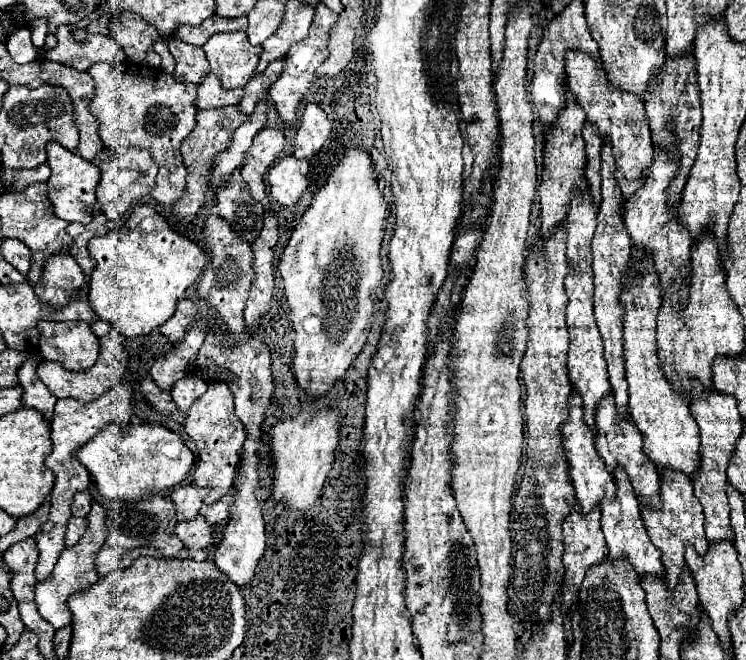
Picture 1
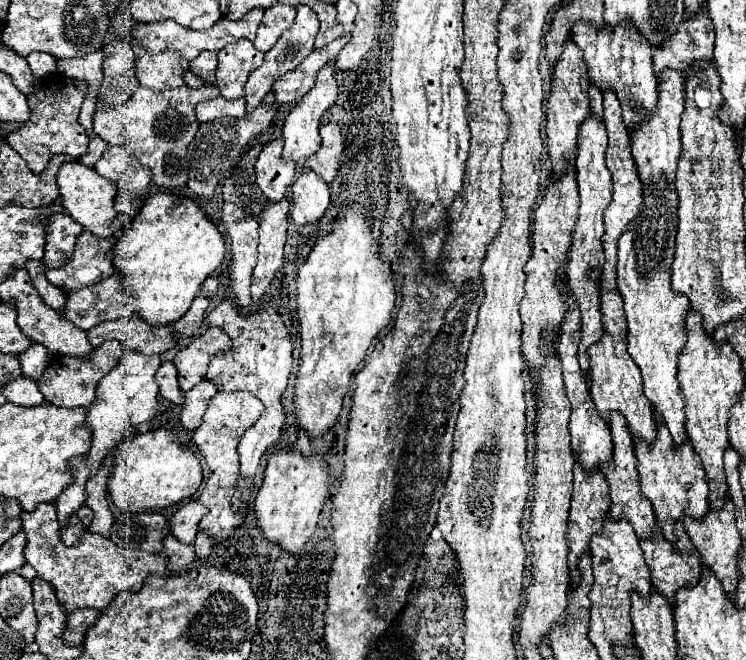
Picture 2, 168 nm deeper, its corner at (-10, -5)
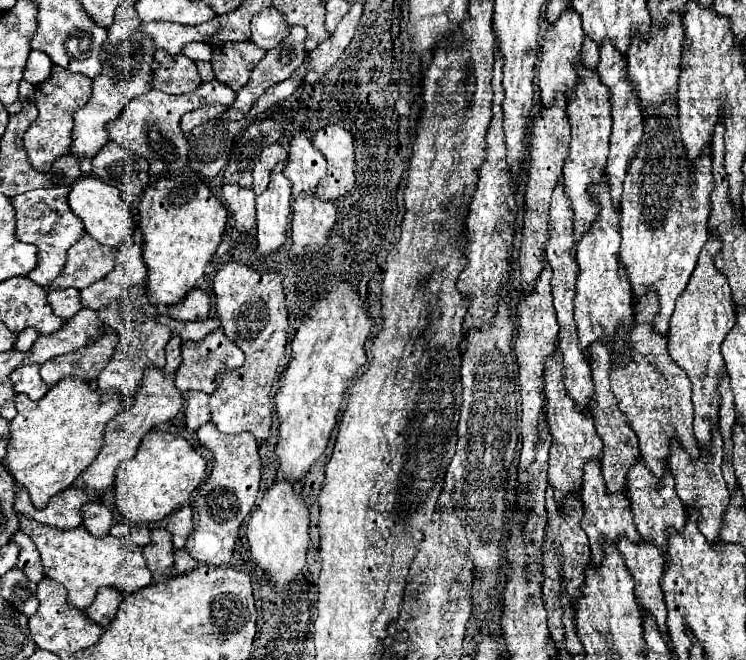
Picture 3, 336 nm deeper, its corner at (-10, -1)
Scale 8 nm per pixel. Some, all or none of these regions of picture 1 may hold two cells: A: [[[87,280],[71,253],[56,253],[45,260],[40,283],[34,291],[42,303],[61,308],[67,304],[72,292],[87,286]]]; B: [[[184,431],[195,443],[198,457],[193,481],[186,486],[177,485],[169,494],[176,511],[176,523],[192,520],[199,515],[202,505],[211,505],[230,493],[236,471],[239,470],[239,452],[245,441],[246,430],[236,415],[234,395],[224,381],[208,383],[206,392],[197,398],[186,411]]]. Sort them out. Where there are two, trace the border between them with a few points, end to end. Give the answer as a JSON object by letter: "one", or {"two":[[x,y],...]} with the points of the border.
{"A":"one","B":{"two":[[191,483],[199,488],[204,487],[207,490],[202,499],[204,504]]}}

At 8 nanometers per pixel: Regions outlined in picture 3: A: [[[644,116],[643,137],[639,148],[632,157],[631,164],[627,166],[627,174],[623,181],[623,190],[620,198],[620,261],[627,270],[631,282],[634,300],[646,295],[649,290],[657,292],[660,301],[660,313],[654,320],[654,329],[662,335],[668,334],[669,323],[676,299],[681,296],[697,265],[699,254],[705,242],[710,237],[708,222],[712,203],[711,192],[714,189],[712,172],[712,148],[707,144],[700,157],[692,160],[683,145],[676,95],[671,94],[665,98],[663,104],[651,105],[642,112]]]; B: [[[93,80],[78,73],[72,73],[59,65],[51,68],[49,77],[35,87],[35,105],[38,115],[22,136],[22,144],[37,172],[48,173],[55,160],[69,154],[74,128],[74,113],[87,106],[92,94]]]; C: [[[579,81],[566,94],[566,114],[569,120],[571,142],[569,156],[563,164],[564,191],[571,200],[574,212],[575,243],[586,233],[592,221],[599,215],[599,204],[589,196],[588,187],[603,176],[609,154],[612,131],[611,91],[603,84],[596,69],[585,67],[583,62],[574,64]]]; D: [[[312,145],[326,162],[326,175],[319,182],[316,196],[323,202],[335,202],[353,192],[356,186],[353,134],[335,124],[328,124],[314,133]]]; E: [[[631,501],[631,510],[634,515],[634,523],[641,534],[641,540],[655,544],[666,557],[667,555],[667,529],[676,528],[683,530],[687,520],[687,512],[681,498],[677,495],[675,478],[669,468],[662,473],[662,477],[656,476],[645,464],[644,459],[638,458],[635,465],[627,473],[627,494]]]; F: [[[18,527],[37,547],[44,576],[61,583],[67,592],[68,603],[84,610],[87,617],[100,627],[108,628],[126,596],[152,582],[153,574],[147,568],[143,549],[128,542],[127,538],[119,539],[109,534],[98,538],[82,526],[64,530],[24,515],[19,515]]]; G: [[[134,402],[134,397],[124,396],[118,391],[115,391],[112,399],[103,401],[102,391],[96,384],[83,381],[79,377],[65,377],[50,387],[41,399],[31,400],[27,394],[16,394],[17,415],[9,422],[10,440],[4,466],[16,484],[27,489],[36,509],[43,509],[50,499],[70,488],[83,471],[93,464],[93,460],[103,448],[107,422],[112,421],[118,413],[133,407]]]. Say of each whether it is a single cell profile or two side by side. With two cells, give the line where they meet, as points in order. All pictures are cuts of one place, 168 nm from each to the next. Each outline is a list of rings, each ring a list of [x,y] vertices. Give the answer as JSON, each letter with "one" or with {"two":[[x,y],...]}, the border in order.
{"A":"one","B":"one","C":"one","D":"one","E":"one","F":{"two":[[125,596],[116,586],[101,586],[85,610]]},"G":"one"}

